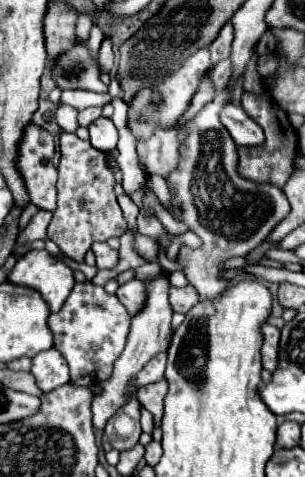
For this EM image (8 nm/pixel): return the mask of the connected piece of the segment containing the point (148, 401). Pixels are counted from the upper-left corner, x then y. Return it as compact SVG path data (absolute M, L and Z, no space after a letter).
M162 378L154 384L148 386L140 386L140 390L136 390L136 398L140 400L140 404L152 412L154 422L158 424L162 418L162 406L164 406L164 396L168 392L168 382Z

